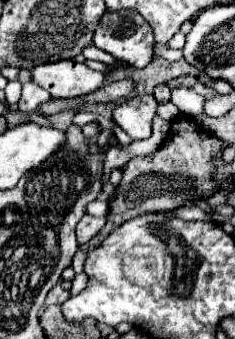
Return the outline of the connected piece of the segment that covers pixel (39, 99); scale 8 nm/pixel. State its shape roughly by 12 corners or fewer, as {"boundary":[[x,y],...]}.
{"boundary":[[36,84],[22,86],[18,110],[24,114],[36,112],[50,94]]}

